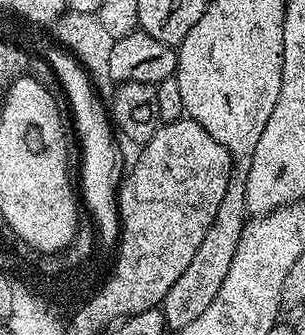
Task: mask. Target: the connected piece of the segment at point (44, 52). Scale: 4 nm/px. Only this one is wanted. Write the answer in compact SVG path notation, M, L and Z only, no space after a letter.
M47 44L39 52L52 67L54 74L60 80L60 84L67 90L68 109L73 114L74 133L79 143L79 190L81 198L86 209L88 206L91 210L102 244L111 248L120 239L117 190L123 174L122 169L117 168L117 152L113 144L114 133L111 118L106 105L104 108L99 98L101 96L93 87L84 67L64 47L57 46Z

